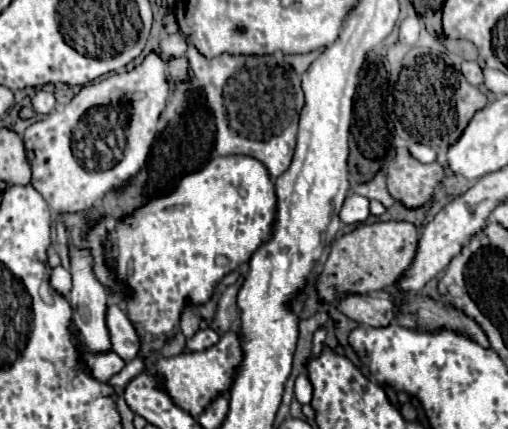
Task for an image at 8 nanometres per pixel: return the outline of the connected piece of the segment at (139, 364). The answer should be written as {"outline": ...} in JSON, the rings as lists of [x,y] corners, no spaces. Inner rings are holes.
{"outline":[[[141,356],[136,357],[131,362],[127,363],[125,367],[117,373],[113,377],[119,378],[111,378],[108,384],[126,384],[132,377],[135,377],[139,373],[141,373],[144,369],[144,363]],[[120,379],[120,380],[119,380]]]}

